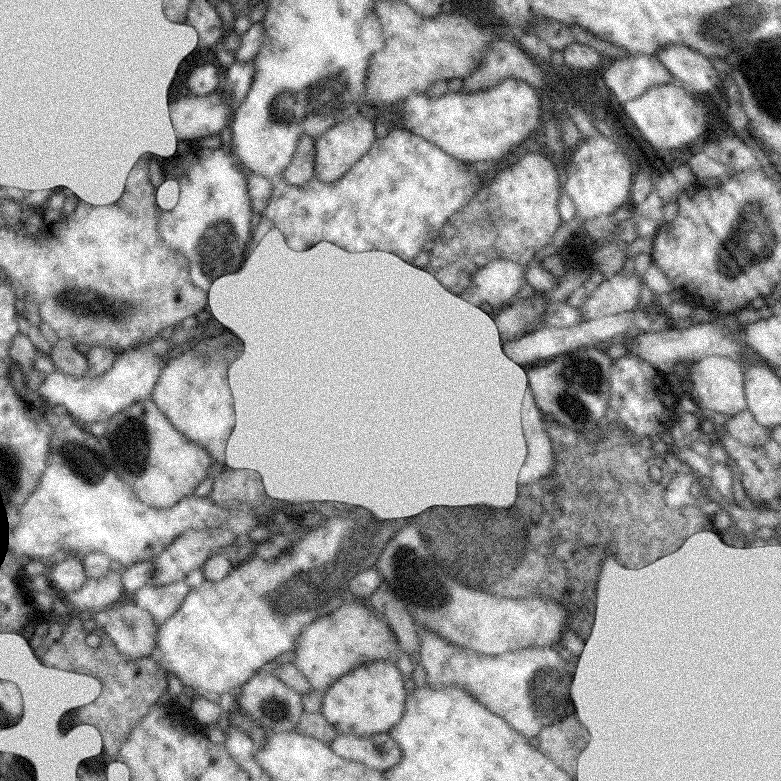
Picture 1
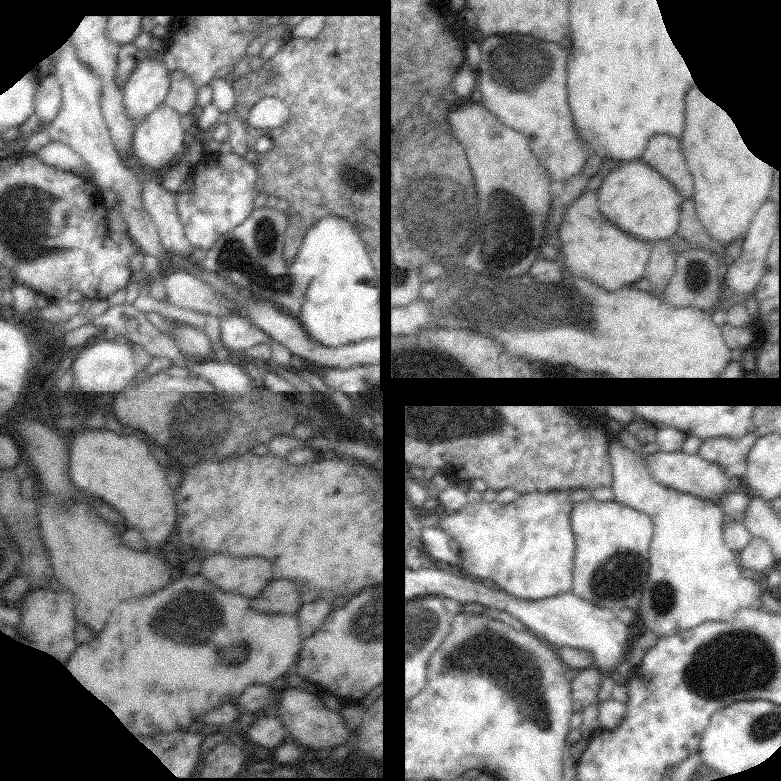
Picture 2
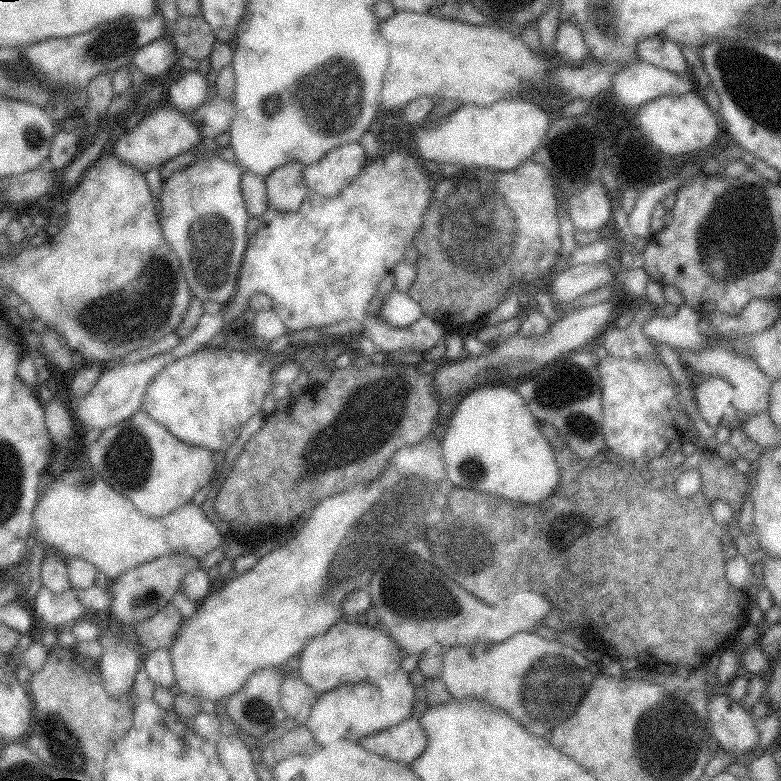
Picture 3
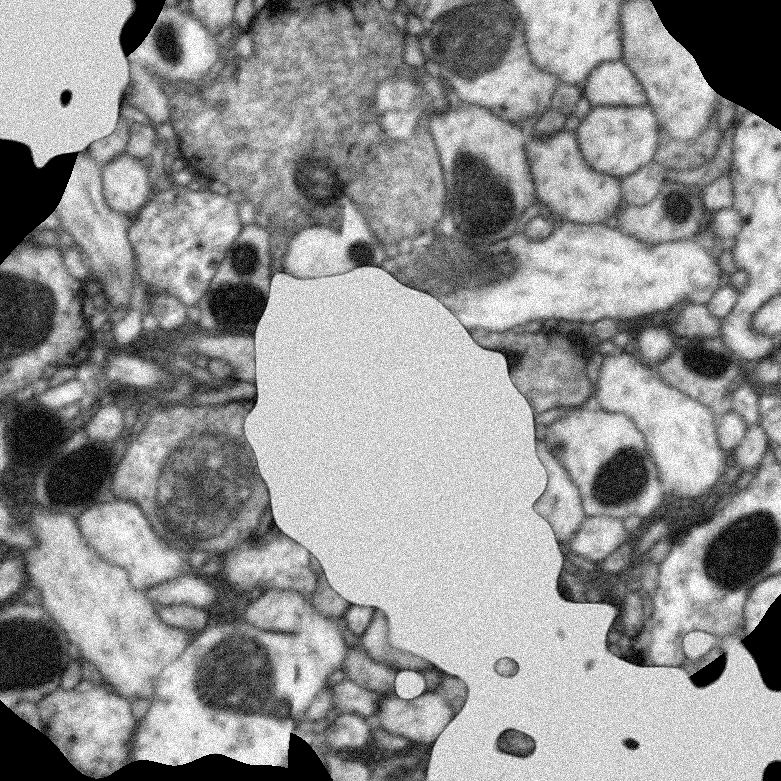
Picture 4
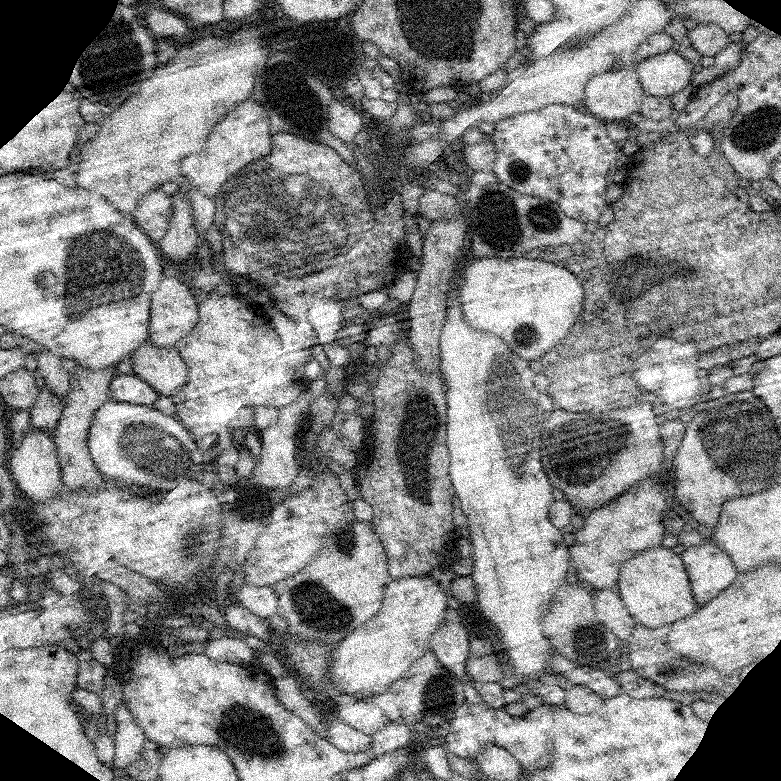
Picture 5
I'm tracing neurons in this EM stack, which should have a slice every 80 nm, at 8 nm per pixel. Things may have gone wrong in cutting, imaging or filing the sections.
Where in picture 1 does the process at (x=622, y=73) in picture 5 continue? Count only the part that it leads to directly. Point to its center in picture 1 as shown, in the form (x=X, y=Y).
(x=718, y=382)

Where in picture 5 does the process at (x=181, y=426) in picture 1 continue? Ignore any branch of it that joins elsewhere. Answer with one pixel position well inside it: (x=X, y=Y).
(x=302, y=524)

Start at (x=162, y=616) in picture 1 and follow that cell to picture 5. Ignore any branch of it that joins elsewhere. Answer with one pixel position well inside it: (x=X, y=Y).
(x=482, y=663)

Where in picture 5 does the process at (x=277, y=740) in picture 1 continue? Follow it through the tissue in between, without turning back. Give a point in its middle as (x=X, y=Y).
(x=761, y=614)

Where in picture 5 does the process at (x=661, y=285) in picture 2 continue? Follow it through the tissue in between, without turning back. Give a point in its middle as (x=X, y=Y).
(x=610, y=611)

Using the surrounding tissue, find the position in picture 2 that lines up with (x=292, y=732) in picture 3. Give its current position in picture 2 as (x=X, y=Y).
(x=690, y=239)

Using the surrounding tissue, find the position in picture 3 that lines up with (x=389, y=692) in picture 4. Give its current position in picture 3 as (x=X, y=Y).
(x=182, y=149)

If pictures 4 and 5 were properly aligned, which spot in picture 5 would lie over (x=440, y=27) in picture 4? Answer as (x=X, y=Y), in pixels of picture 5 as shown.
(x=751, y=398)

